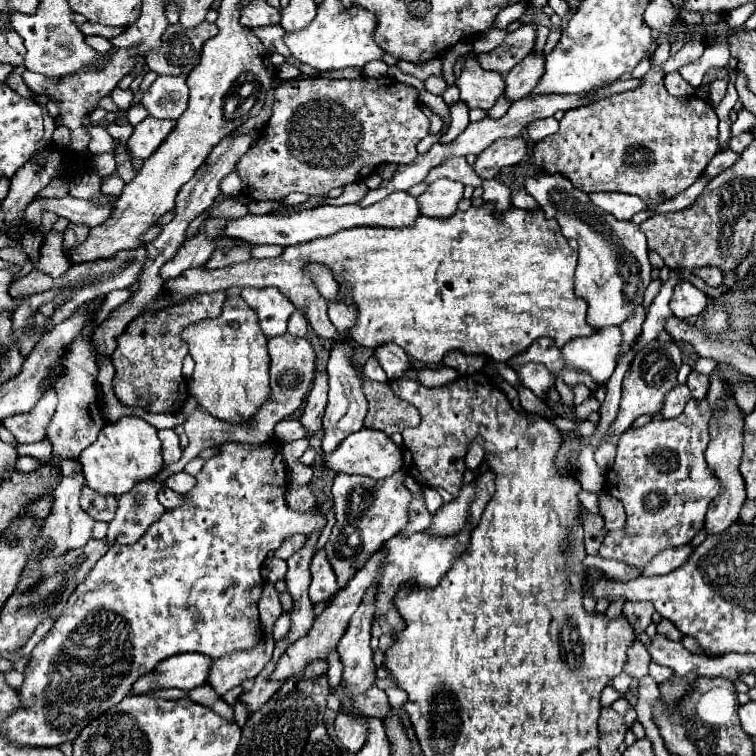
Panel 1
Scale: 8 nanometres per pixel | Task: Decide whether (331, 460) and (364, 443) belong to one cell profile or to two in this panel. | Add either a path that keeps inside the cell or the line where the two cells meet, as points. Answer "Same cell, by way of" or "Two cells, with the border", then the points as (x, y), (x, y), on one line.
Same cell, by way of (344, 455)

